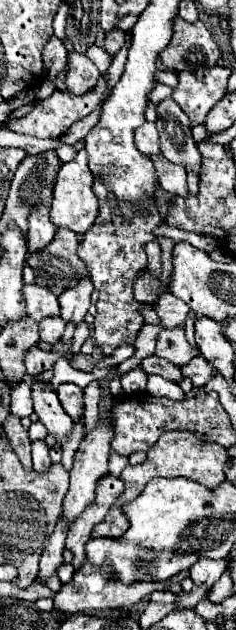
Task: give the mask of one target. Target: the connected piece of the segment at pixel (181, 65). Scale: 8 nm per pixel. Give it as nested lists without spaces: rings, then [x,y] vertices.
[[[180,16],[174,20],[174,36],[172,36],[168,48],[160,54],[160,60],[162,60],[164,68],[168,68],[172,72],[188,70],[188,72],[194,72],[198,78],[202,78],[204,72],[218,62],[218,58],[220,58],[220,50],[214,44],[208,28],[200,20],[196,24],[188,24]]]

